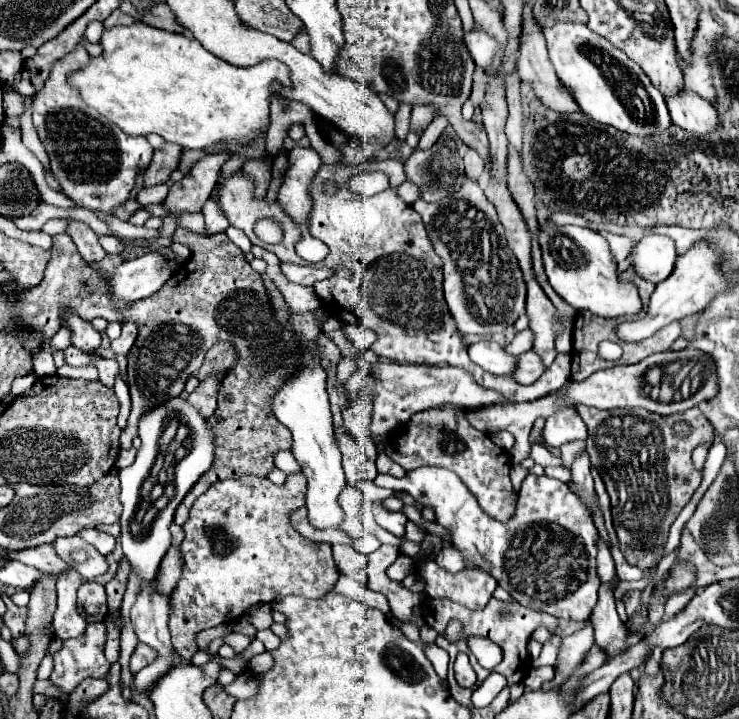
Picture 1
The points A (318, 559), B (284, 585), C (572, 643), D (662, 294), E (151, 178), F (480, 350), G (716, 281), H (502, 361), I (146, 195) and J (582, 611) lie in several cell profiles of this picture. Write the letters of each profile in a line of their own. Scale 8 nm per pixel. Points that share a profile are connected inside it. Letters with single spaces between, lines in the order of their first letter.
A B
C
D G
E
F H
I
J

